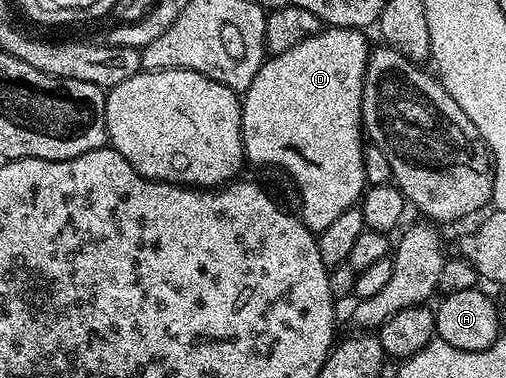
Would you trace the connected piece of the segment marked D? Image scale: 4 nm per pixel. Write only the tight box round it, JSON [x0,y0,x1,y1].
[241,26,371,233]

